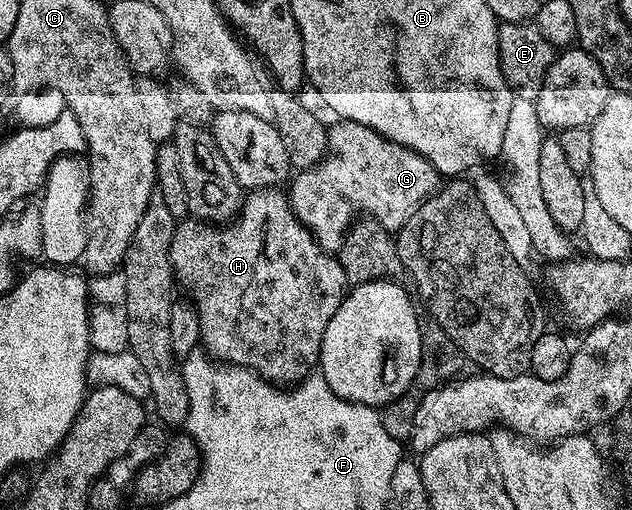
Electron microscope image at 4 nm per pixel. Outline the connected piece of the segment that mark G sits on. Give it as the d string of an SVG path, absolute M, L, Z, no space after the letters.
M344 119L335 121L335 124L330 124L327 127L327 151L321 162L316 167L310 167L298 172L290 180L289 188L291 187L291 191L289 190L289 198L295 216L314 235L320 247L324 251L335 253L343 246L343 236L348 228L352 226L352 224L350 225L351 214L354 211L359 211L364 207L385 230L395 233L405 225L405 221L409 216L430 195L439 190L440 186L441 176L439 171L433 169L433 165L424 155L419 155L413 149L389 141L381 133L377 133L365 125Z

